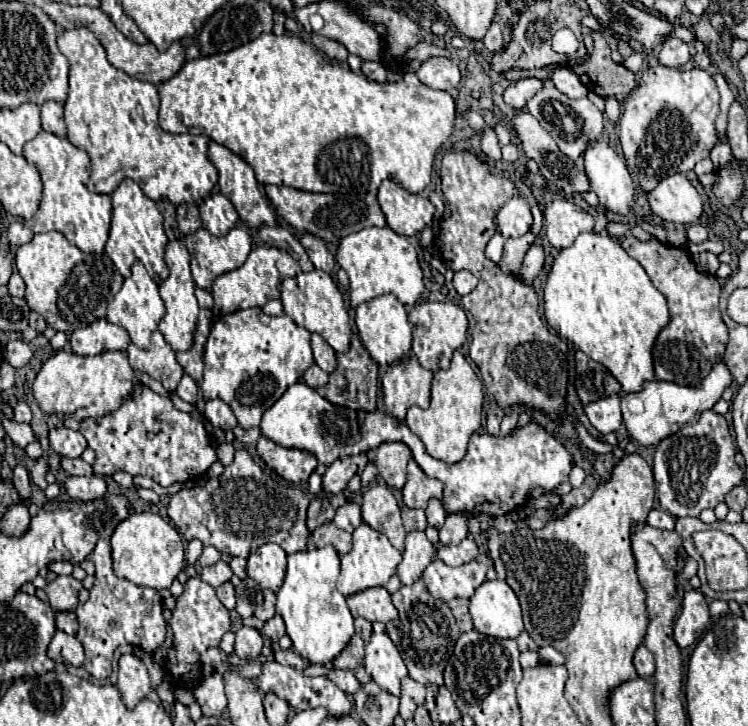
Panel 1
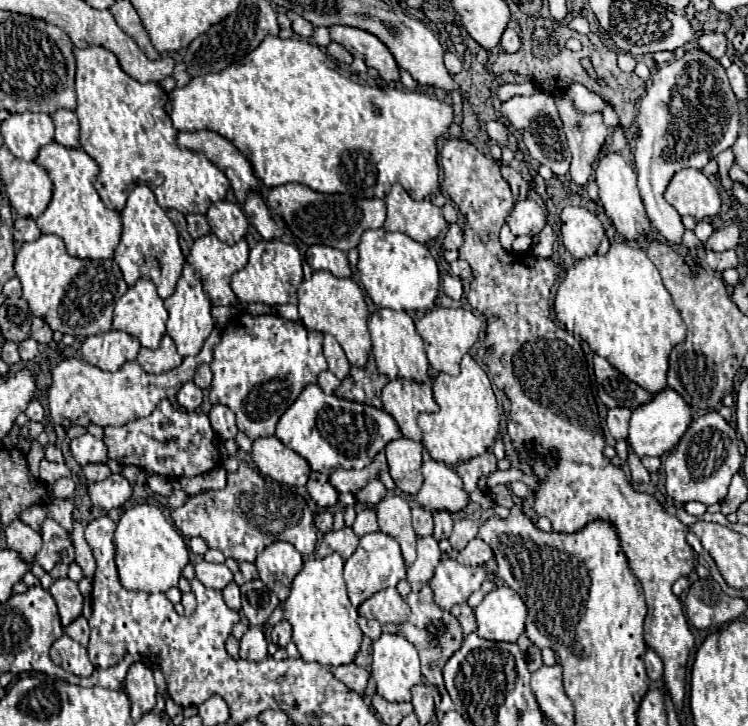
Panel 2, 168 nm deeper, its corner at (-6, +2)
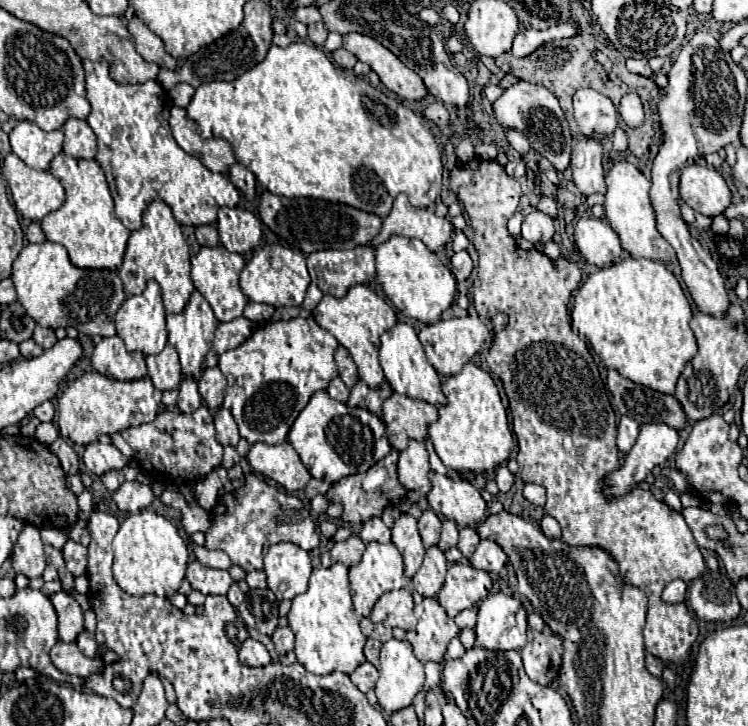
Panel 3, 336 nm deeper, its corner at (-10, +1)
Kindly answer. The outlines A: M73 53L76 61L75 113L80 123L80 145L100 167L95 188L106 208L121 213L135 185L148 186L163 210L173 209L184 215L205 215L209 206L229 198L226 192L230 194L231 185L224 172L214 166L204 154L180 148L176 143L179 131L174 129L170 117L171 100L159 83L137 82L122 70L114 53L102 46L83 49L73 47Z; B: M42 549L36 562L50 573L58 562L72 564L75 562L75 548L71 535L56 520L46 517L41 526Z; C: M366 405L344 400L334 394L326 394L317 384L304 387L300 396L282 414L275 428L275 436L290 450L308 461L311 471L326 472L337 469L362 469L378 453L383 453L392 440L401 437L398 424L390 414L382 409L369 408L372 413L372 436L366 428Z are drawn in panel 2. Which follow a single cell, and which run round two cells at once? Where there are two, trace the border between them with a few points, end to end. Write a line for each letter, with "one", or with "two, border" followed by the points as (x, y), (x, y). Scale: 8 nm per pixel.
A: one
B: one
C: one

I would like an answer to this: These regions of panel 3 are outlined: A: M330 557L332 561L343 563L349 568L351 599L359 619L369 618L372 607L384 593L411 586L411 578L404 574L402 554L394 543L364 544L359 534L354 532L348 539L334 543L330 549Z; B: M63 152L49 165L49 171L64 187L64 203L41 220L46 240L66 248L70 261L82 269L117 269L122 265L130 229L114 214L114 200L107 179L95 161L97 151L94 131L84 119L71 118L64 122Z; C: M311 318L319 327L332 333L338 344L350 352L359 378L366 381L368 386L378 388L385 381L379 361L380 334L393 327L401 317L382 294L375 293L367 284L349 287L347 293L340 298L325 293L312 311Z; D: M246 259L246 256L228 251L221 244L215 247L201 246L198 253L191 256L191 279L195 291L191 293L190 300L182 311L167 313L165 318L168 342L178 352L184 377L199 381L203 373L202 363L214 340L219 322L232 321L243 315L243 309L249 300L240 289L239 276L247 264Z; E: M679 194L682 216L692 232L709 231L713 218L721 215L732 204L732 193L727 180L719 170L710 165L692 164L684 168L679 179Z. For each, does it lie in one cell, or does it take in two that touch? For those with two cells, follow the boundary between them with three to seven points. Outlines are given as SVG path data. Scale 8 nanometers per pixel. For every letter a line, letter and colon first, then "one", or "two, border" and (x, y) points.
A: two, border (366, 544), (359, 561), (349, 568)
B: two, border (62, 152), (75, 158), (94, 159)
C: one
D: two, border (195, 290), (205, 298), (213, 315), (219, 321)
E: two, border (681, 199), (693, 210), (712, 218)

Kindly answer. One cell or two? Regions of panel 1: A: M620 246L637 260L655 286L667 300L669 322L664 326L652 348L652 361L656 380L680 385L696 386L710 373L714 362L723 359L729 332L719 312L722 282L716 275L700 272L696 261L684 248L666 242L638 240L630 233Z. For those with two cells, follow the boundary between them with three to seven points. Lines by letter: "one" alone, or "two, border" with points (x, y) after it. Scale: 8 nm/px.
A: one

